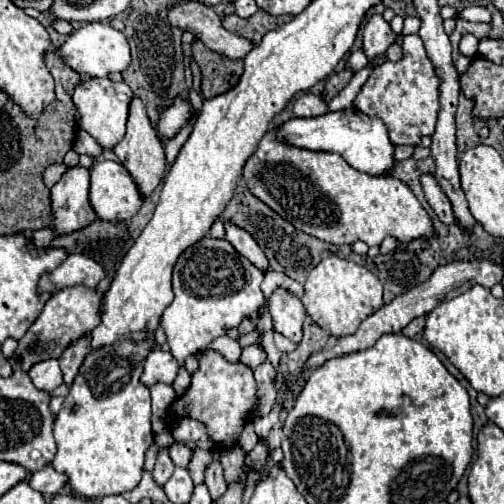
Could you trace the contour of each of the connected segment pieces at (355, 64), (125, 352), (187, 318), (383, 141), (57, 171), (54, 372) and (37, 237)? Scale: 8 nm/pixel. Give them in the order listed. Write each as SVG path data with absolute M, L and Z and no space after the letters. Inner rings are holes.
M359 49L359 51L353 51L351 55L349 55L349 59L347 59L347 67L349 69L353 69L353 71L359 71L359 69L363 69L367 65L367 57L365 57L365 53Z
M153 339L119 341L91 351L79 369L59 415L55 417L53 433L57 439L57 455L51 465L69 477L71 489L81 497L101 499L105 495L119 495L135 489L141 481L145 453L153 443L151 393L149 387L141 383L141 375L145 359L153 351L153 345Z
M205 237L197 245L189 247L173 269L173 303L163 311L161 327L167 333L167 343L177 361L181 361L181 373L173 385L177 395L185 395L191 377L185 373L185 357L201 351L209 341L227 333L227 329L239 327L245 317L265 309L265 295L261 291L265 273L257 269L249 259L239 255L225 239Z
M357 109L345 111L329 111L321 117L293 117L287 123L279 125L279 139L293 147L303 147L311 151L331 151L339 153L353 169L363 171L371 177L389 175L397 161L395 161L395 143L389 139L389 131L385 123L377 117L365 115Z
M49 165L49 167L45 169L45 175L43 175L43 177L45 177L45 185L47 185L47 187L53 187L53 185L57 183L55 177L61 177L61 175L65 173L65 169L67 169L65 165Z
M49 359L49 361L41 361L33 365L33 369L29 371L29 377L37 389L47 393L63 383L63 375L61 375L57 359Z
M45 227L45 229L33 231L33 233L25 233L25 235L27 235L27 237L31 237L35 245L41 245L41 247L51 245L51 241L53 241L53 237L55 237L55 233L53 233L53 229L51 229L51 227Z

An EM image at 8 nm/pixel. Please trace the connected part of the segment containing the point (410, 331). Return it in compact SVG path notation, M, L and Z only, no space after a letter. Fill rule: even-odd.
M417 317L417 319L413 319L401 333L403 333L405 337L415 337L415 335L423 333L423 327L425 327L425 317Z

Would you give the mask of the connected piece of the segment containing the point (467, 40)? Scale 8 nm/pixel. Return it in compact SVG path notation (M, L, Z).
M472 34L464 36L459 43L459 53L463 56L473 57L477 53L478 39Z

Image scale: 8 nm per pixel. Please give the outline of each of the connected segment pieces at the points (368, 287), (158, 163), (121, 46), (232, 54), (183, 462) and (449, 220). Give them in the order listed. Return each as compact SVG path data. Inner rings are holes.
M337 255L325 257L307 277L305 295L301 297L307 315L329 335L343 337L357 331L359 323L375 313L383 305L383 285L381 281L363 265L357 265Z
M133 97L131 107L129 107L129 121L127 121L127 133L123 137L123 141L119 145L115 145L115 155L119 157L121 165L129 171L129 175L133 177L139 193L143 199L147 199L153 189L161 183L161 179L165 177L165 153L163 153L163 143L159 141L147 113L145 107L141 103L141 99Z
M101 21L85 23L83 27L79 27L73 35L69 35L69 39L59 47L59 51L63 61L71 69L89 77L107 77L113 71L123 73L131 63L131 49L127 37L121 31L113 29L109 23L101 23Z
M187 1L169 9L169 21L171 25L195 33L211 51L225 55L233 61L243 59L255 47L249 39L227 31L221 25L221 19L215 9L205 7L199 1Z
M173 443L173 445L169 447L169 457L171 457L173 465L187 469L187 467L189 467L189 463L191 463L191 459L193 459L193 451L191 451L187 445Z
M423 175L421 177L421 185L423 185L423 191L425 191L425 197L429 201L429 205L433 207L433 211L437 213L437 217L447 223L447 225L455 225L459 223L455 213L453 213L453 207L451 207L451 201L449 197L443 193L443 189L437 185L435 177L433 175Z

